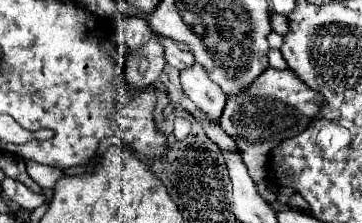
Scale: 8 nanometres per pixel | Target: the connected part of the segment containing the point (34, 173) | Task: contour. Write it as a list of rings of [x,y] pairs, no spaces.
[[[27,161],[27,173],[43,189],[53,189],[55,181],[63,177],[63,171],[61,169],[49,167],[49,165],[41,165],[37,161]]]

